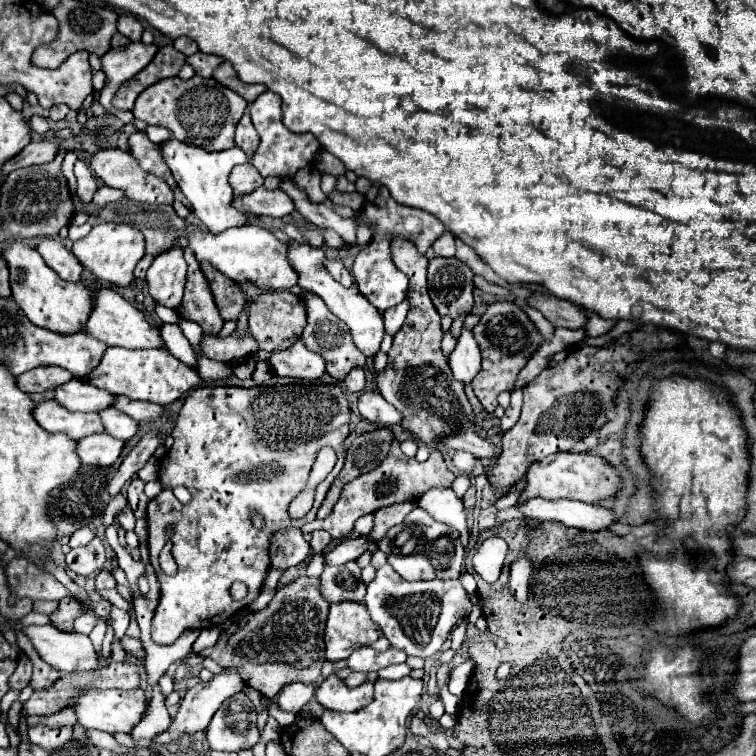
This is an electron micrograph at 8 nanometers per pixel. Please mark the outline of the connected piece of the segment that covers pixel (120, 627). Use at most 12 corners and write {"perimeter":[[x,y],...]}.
{"perimeter":[[111,608],[115,638],[123,638],[129,626],[129,614]]}

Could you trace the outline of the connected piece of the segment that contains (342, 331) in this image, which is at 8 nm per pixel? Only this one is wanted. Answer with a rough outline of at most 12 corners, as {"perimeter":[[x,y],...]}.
{"perimeter":[[303,294],[303,344],[343,380],[365,354],[317,294]]}

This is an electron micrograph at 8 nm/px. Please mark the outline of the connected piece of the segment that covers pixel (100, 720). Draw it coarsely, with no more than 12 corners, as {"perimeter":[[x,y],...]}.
{"perimeter":[[89,688],[67,704],[83,728],[125,732],[145,714],[143,690]]}

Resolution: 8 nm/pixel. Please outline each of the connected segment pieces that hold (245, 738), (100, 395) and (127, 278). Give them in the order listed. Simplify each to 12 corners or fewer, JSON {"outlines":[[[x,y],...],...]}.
{"outlines":[[[223,702],[205,730],[211,750],[257,744],[257,712]],[[81,380],[53,388],[55,400],[69,410],[99,412],[113,394]],[[101,222],[73,244],[81,266],[123,288],[145,256],[135,226]]]}

